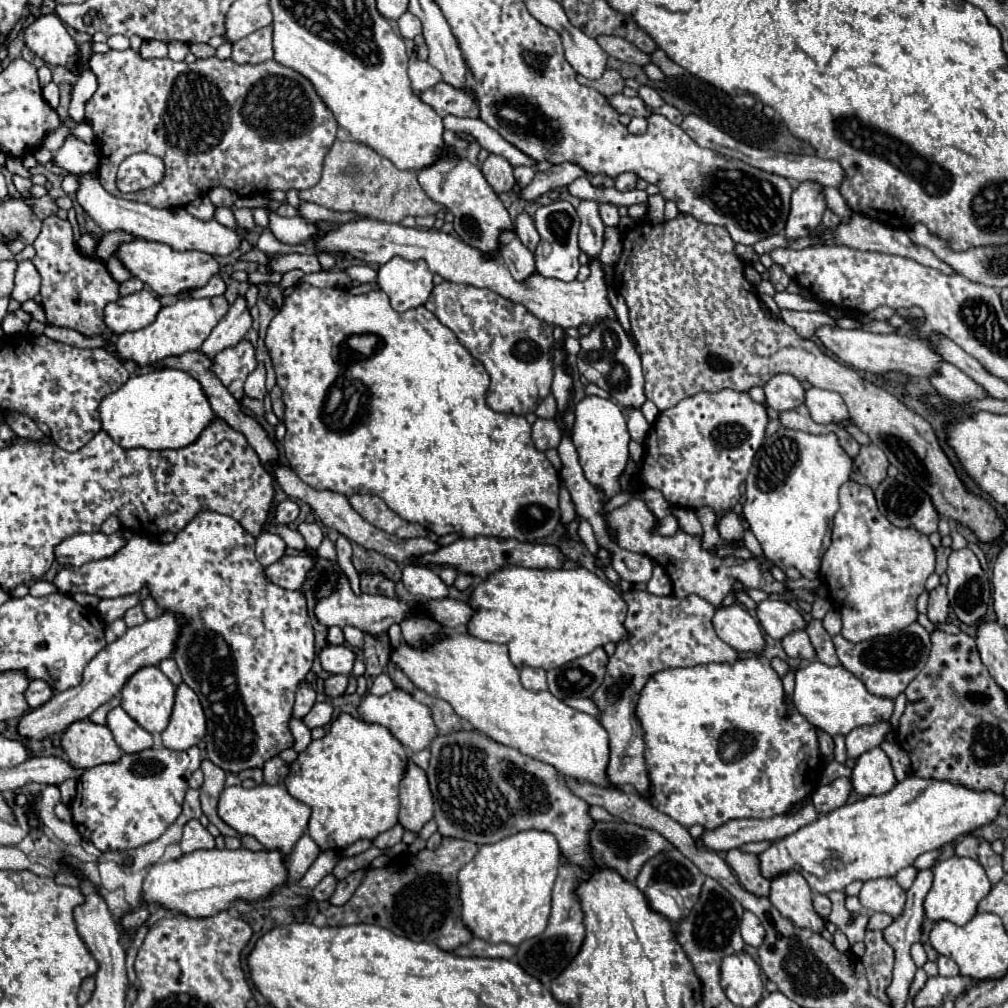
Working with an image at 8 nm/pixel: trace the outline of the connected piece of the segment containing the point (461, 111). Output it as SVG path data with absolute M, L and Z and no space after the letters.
M439 81L437 85L423 91L419 97L427 105L431 105L441 117L447 117L447 115L479 117L479 107L475 103L475 95L469 85L457 89L445 81Z

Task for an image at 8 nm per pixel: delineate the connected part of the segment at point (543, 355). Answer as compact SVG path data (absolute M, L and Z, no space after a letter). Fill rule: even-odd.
M443 281L435 285L425 307L449 327L461 345L485 365L491 377L487 405L499 413L527 415L551 393L553 381L553 327L539 321L527 307L473 285Z

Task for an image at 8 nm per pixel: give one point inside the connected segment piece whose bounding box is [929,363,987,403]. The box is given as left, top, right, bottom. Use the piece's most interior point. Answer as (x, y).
(947, 379)

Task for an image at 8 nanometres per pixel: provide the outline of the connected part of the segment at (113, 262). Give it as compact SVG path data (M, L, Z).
M117 255L107 261L107 269L109 269L109 273L115 277L115 281L119 281L119 283L123 283L123 281L127 281L127 279L133 277L133 275L129 273L129 269L119 261Z

